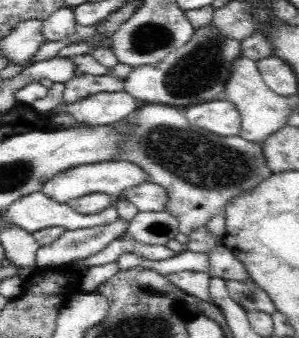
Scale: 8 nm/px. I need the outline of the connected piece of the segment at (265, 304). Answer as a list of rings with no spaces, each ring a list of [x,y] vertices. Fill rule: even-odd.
[[[230,281],[225,284],[232,300],[240,304],[245,311],[258,311],[268,315],[274,314],[277,309],[268,293],[254,281]]]

